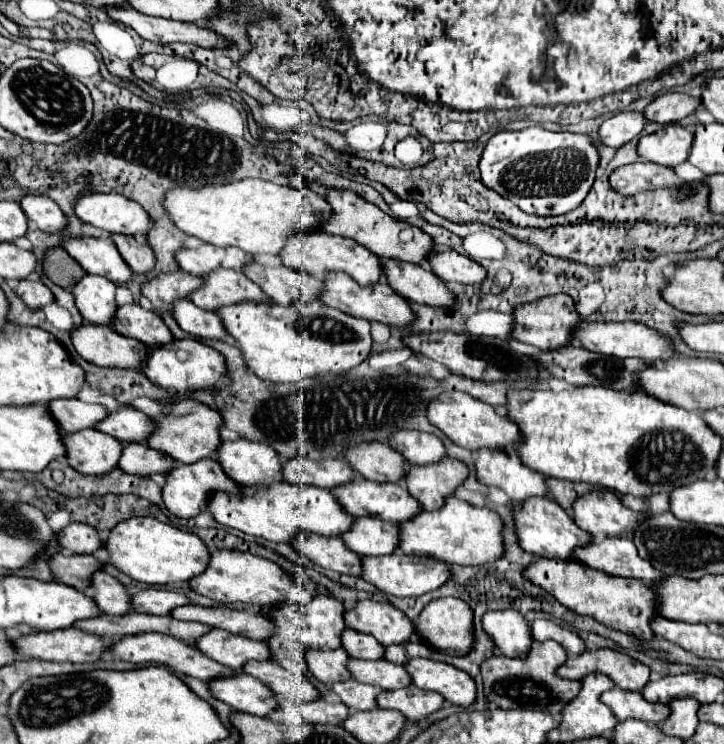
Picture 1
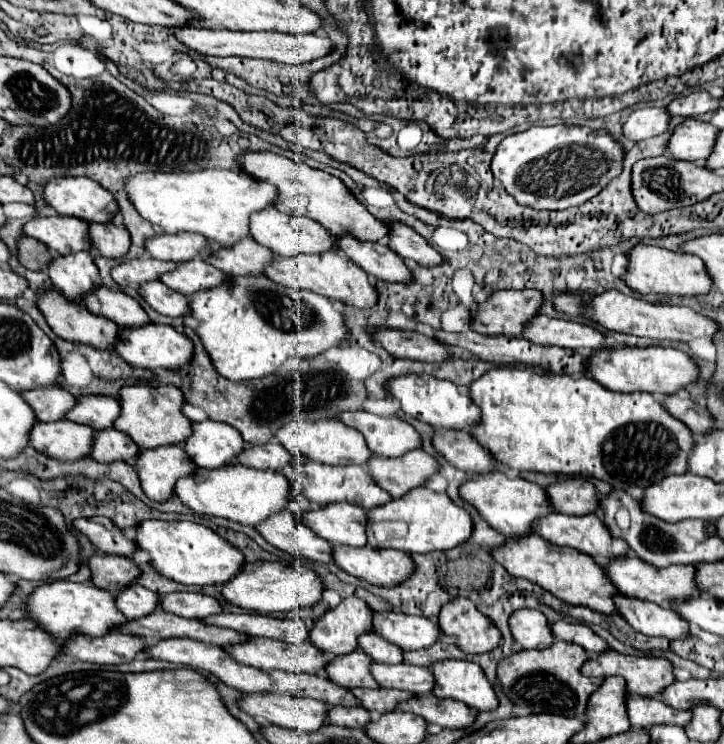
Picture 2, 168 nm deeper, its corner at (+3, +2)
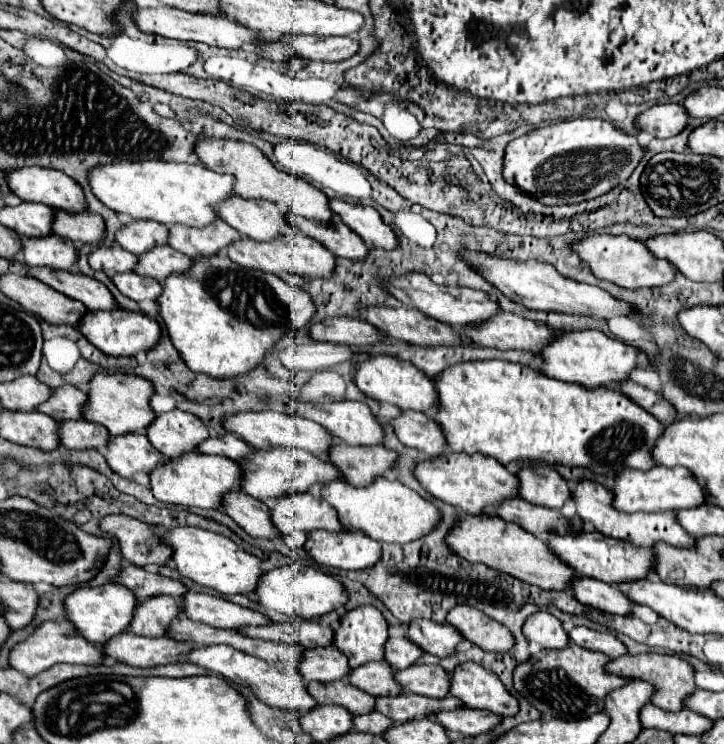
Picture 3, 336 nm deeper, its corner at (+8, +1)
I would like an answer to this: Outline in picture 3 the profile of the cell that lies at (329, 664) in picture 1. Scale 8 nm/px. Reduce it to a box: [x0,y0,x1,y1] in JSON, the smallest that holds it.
[349,662,401,696]

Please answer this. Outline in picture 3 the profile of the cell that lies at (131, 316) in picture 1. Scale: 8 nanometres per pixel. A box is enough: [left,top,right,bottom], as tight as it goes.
[29,268,119,312]

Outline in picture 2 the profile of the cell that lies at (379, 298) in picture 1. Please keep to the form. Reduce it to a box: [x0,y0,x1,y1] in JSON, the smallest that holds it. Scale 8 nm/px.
[266,251,376,309]

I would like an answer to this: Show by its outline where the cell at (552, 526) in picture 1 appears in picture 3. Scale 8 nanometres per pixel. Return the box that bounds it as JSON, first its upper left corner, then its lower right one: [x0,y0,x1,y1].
[415,452,519,516]

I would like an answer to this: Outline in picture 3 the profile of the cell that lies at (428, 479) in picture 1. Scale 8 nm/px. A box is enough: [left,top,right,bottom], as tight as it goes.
[329,444,399,486]

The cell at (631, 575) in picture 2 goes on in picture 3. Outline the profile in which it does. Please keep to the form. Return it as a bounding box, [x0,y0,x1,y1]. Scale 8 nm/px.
[547,532,655,584]

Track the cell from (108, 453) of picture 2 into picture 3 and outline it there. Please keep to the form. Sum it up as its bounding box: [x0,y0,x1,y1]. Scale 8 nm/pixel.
[61,420,111,450]

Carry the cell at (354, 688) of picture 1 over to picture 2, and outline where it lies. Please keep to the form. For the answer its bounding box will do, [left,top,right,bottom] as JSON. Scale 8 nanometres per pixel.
[352,689,416,713]

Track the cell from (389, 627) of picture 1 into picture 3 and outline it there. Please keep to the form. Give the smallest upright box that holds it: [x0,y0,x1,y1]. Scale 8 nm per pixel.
[407,618,463,656]

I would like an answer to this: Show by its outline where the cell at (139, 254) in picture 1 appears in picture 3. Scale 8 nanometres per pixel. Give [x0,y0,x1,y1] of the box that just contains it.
[53,212,105,244]

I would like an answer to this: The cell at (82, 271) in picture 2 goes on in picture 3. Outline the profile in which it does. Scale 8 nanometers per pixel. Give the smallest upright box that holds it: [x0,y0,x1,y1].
[23,234,79,272]

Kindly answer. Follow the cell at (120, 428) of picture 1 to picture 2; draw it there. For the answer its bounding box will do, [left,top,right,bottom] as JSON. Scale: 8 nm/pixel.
[66,395,120,431]

